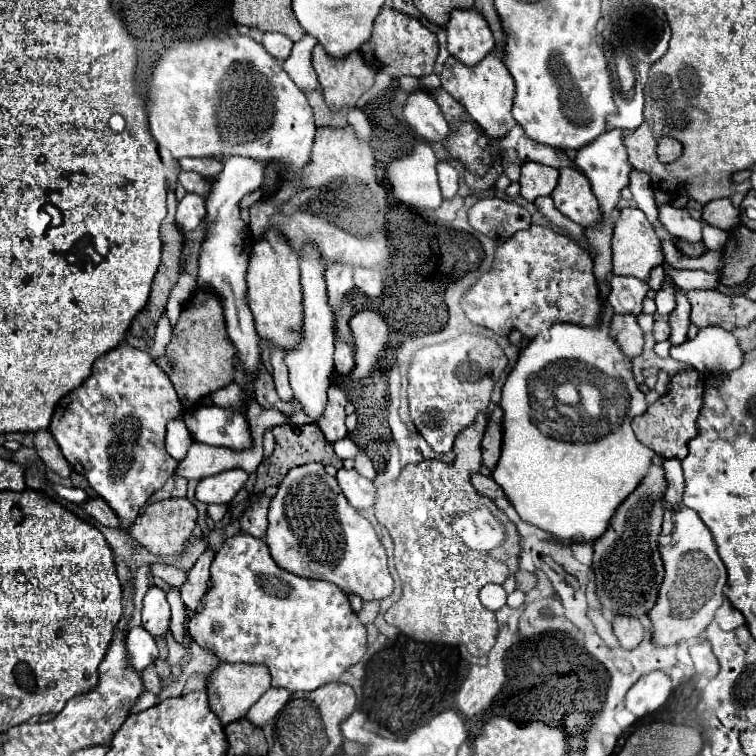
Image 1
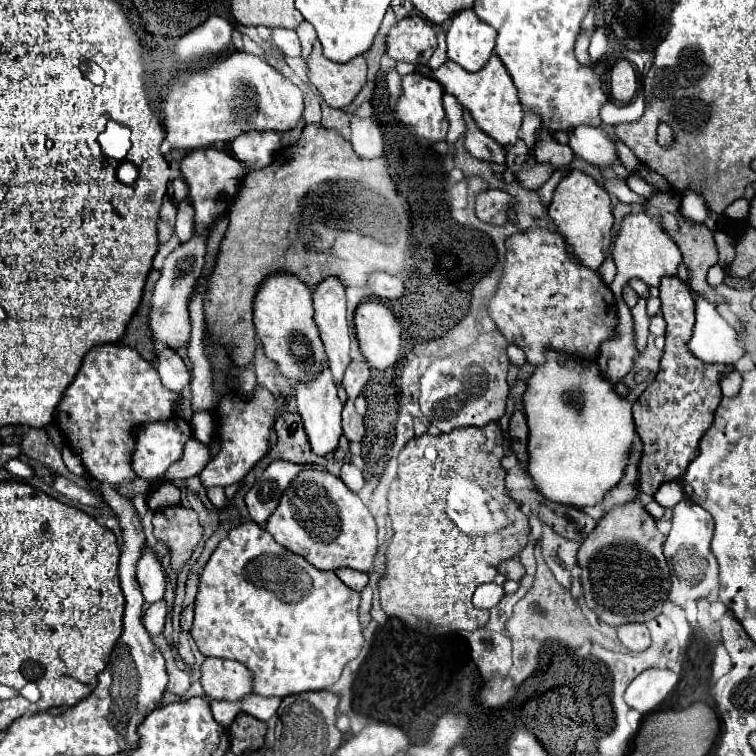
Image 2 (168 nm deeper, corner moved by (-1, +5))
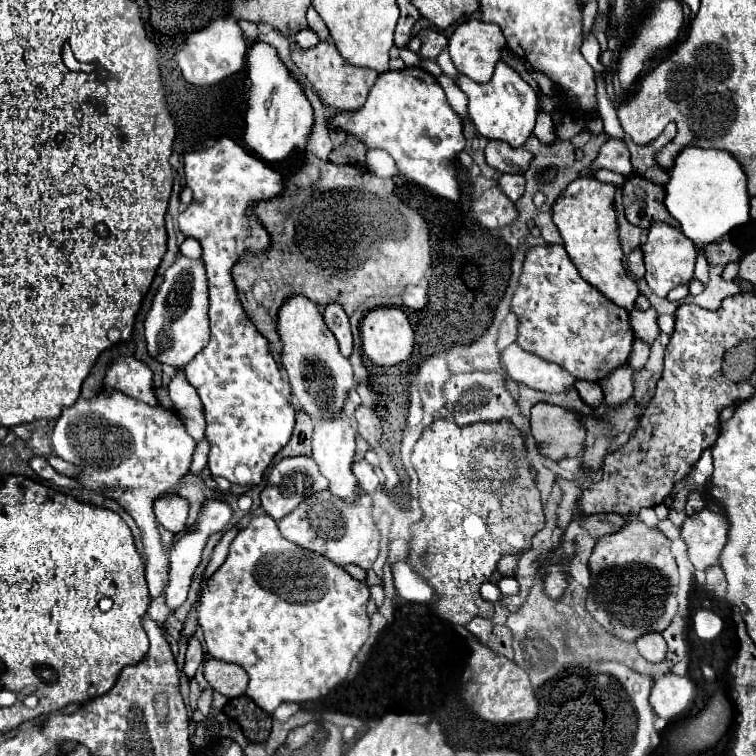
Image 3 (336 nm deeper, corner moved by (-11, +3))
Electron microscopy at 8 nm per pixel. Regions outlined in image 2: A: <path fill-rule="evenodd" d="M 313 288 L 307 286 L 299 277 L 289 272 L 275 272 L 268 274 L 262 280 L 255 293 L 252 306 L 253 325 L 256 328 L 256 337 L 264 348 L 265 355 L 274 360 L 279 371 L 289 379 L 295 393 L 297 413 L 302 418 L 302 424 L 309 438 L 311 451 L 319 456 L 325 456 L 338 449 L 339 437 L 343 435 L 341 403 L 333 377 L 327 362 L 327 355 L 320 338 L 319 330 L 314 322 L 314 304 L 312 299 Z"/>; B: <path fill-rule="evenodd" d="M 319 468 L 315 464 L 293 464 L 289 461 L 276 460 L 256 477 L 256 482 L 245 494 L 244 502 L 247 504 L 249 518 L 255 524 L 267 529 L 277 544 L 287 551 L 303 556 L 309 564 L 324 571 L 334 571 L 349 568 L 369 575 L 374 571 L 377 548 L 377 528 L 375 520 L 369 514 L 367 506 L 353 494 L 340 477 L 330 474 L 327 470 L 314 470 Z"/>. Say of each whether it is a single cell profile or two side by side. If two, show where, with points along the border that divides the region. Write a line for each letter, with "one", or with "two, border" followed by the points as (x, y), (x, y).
A: two, border (326, 362), (310, 380), (301, 380), (293, 386)
B: two, border (309, 469), (302, 468), (289, 482), (280, 495), (276, 507), (266, 519), (265, 527)

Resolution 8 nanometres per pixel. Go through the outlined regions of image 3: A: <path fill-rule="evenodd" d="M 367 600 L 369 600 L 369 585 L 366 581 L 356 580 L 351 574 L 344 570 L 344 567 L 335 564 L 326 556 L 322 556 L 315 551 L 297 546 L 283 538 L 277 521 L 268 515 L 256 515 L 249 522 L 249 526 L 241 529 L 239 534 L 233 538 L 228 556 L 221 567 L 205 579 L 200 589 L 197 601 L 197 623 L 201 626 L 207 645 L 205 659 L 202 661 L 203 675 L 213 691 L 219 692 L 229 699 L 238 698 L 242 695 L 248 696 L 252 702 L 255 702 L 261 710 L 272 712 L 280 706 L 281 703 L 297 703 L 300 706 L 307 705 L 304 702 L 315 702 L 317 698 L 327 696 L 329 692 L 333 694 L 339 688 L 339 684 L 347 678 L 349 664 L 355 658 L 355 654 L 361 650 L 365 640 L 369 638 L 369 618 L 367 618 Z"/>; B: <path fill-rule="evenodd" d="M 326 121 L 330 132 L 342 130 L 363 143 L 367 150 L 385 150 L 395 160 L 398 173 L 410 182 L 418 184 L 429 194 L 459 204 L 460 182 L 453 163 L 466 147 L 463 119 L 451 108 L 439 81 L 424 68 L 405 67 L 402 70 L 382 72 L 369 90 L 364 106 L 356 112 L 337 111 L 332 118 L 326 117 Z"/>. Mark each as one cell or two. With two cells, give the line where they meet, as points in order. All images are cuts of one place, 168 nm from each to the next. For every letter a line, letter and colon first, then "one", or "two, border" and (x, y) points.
A: two, border (205, 656), (237, 664), (249, 678), (249, 682), (243, 692), (244, 694)
B: one

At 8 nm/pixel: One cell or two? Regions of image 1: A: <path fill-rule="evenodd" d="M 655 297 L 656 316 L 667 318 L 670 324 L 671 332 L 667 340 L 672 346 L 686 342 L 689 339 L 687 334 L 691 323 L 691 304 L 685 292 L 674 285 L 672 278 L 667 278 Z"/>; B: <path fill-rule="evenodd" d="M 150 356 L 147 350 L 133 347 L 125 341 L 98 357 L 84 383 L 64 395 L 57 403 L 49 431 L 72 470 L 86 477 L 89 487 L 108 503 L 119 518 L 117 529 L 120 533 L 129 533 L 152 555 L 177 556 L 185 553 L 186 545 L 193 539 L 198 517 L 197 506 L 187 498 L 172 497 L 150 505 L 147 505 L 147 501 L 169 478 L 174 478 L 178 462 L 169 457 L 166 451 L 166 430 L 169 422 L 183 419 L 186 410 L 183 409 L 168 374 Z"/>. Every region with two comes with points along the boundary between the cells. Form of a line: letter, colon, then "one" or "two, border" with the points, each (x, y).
A: two, border (677, 288), (674, 294), (675, 306), (667, 318)
B: two, border (146, 504), (128, 528), (129, 532)

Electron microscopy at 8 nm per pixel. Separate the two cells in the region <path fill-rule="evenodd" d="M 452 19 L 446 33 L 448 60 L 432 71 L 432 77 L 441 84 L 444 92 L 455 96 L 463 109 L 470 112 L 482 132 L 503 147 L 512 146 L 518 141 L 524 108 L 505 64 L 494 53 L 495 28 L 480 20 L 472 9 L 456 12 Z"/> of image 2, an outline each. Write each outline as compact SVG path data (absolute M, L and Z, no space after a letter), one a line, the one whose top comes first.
M472 9L456 12L452 19L449 31L446 33L447 57L463 67L465 71L477 73L494 54L496 46L495 28L480 20Z
M492 54L485 66L477 73L467 72L459 64L448 59L437 70L432 71L432 77L441 84L444 92L457 98L459 104L470 112L477 126L487 136L503 147L512 146L518 141L524 108L522 108L517 87L514 87L505 64L501 63L497 54Z

